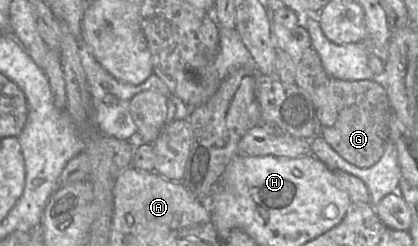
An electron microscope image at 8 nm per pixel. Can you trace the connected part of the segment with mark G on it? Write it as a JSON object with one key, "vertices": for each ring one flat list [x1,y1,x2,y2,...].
{"vertices":[[309,47,298,64,295,83,310,95,321,136,332,149,358,168,369,168,378,162,390,140,391,130,391,109,386,91,378,80,332,78,324,70,317,52]]}

